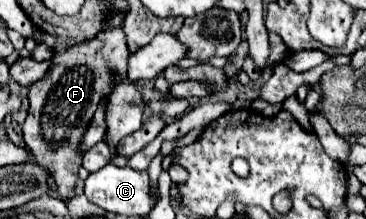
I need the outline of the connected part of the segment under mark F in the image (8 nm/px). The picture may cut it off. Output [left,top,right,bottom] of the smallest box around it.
[22,27,128,199]

